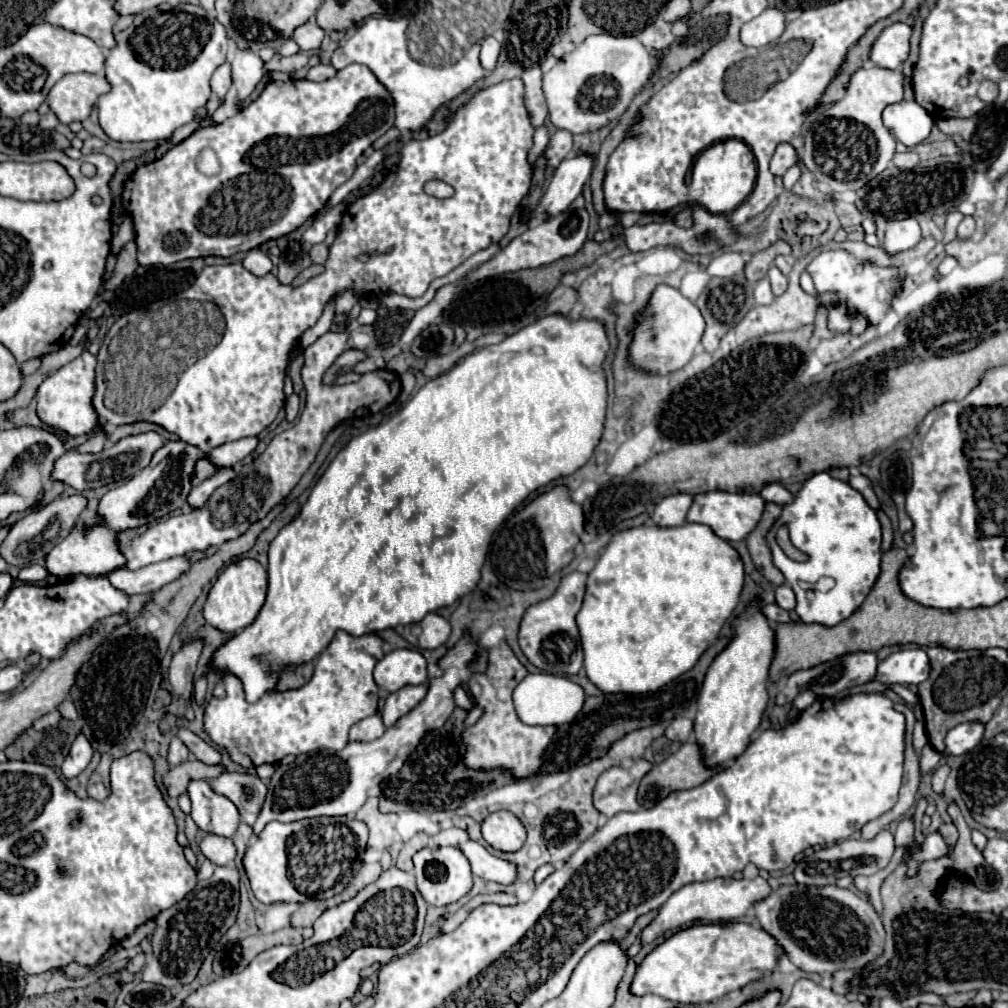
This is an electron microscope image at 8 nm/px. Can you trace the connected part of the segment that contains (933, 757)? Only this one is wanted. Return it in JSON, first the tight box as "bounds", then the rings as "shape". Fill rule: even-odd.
{"bounds":[920,745,940,773],"shape":[[[926,745],[920,751],[920,771],[922,773],[930,773],[940,761],[940,753],[936,749],[932,749],[932,745]]]}

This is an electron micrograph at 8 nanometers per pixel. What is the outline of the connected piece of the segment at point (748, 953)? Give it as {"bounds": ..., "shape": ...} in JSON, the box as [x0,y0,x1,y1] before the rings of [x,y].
{"bounds":[630,921,784,1003],"shape":[[[738,921],[692,925],[646,955],[630,991],[634,995],[654,993],[678,1003],[710,1003],[760,979],[764,971],[772,971],[782,955],[784,949],[780,949],[776,937],[758,925]]]}

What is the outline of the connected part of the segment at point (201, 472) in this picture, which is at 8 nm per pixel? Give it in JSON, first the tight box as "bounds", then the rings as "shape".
{"bounds":[192,459,218,487],"shape":[[[208,459],[196,461],[196,469],[194,469],[194,473],[192,473],[192,487],[200,485],[200,481],[212,477],[214,473],[218,473],[218,467],[212,465],[212,461],[208,461]]]}

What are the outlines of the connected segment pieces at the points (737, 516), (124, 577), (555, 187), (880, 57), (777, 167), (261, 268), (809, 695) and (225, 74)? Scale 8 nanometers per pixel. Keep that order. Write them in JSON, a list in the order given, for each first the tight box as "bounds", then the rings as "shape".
[{"bounds":[688,491,766,541],"shape":[[[710,491],[694,497],[694,503],[688,511],[688,523],[708,525],[718,537],[726,541],[742,541],[752,533],[752,529],[760,523],[760,513],[764,513],[766,501],[760,495],[748,493],[726,493],[726,491]]]},{"bounds":[108,555,190,595],"shape":[[[186,555],[182,557],[172,557],[160,563],[152,563],[146,565],[144,569],[136,569],[130,571],[126,567],[116,569],[108,575],[110,585],[114,589],[120,589],[122,593],[132,595],[146,595],[152,591],[158,591],[162,585],[178,579],[184,571],[188,571],[190,567],[190,559]]]},{"bounds":[542,151,596,215],"shape":[[[580,151],[580,153],[576,153],[574,157],[566,157],[566,159],[556,167],[556,171],[554,171],[554,175],[552,175],[552,181],[550,181],[550,185],[548,185],[548,189],[546,189],[544,197],[542,197],[542,205],[544,205],[544,209],[546,209],[550,215],[562,213],[562,211],[582,193],[584,183],[590,179],[590,171],[592,171],[592,167],[594,167],[594,161],[596,161],[596,157],[594,157],[592,153]]]},{"bounds":[870,23,912,69],"shape":[[[894,23],[886,27],[876,39],[870,59],[884,69],[900,69],[910,53],[912,27],[906,23]]]},{"bounds":[770,143,798,175],"shape":[[[782,143],[776,147],[776,153],[770,161],[770,171],[774,175],[784,175],[792,165],[796,165],[798,159],[796,159],[796,151],[792,149],[792,145],[788,143]]]},{"bounds":[242,249,272,277],"shape":[[[260,249],[248,251],[248,255],[244,257],[242,265],[244,265],[252,275],[256,275],[256,277],[264,277],[264,275],[268,275],[270,269],[272,269],[272,261],[270,261],[268,253],[264,253],[264,251],[260,251]]]},{"bounds":[794,691,818,711],"shape":[[[804,691],[804,693],[800,693],[800,695],[794,699],[794,705],[796,705],[796,709],[804,711],[804,709],[808,709],[816,699],[818,699],[816,693],[812,693],[812,691]]]},{"bounds":[210,63,232,97],"shape":[[[224,63],[224,65],[220,65],[220,67],[214,71],[210,85],[212,85],[212,91],[214,91],[218,97],[224,97],[224,95],[226,95],[226,91],[228,91],[230,85],[232,85],[232,67],[230,67],[230,63]]]}]

